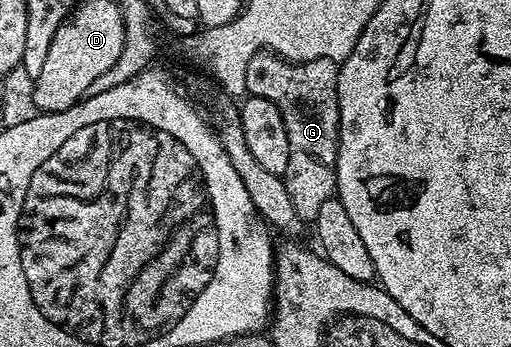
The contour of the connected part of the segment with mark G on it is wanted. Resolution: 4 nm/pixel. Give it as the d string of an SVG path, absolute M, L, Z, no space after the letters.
M259 51L248 59L248 67L242 76L245 92L251 97L268 99L280 111L284 119L284 131L288 131L288 167L284 180L288 195L292 198L292 207L303 223L312 223L316 219L320 206L335 196L336 155L338 154L338 67L339 62L332 59L312 59L311 61L285 61L269 51Z

